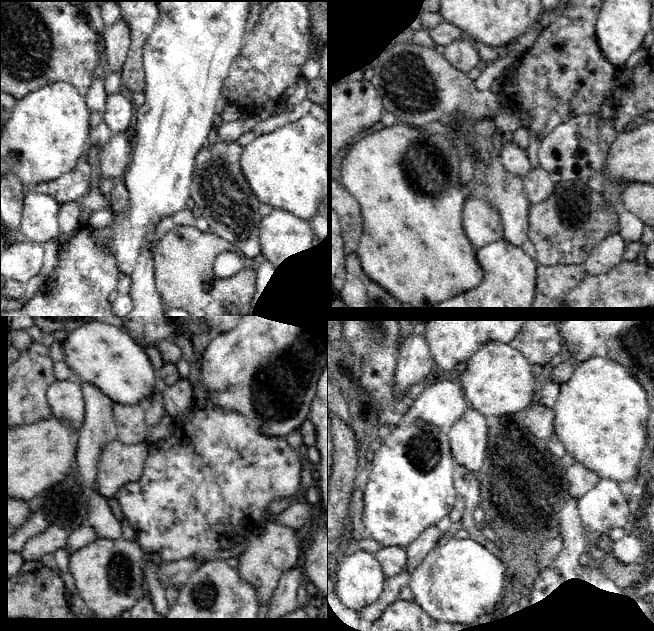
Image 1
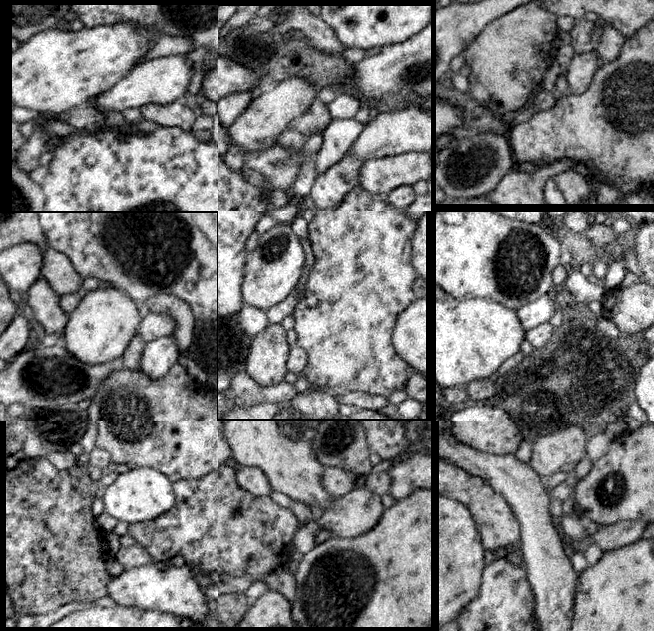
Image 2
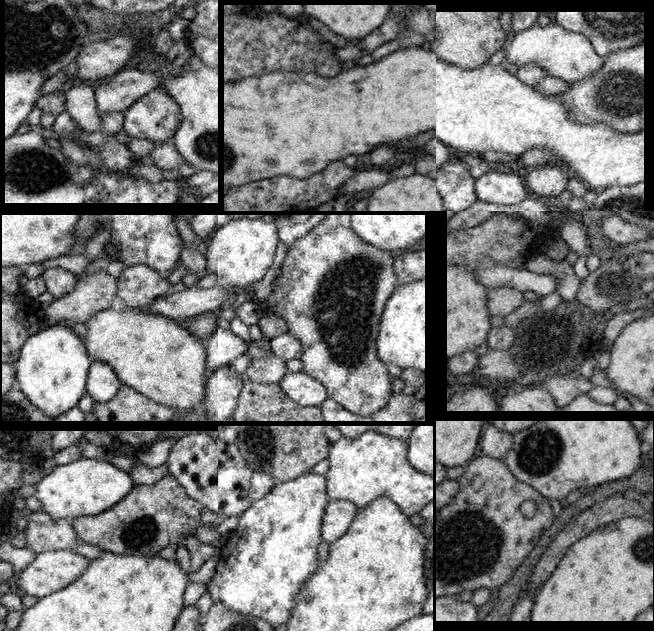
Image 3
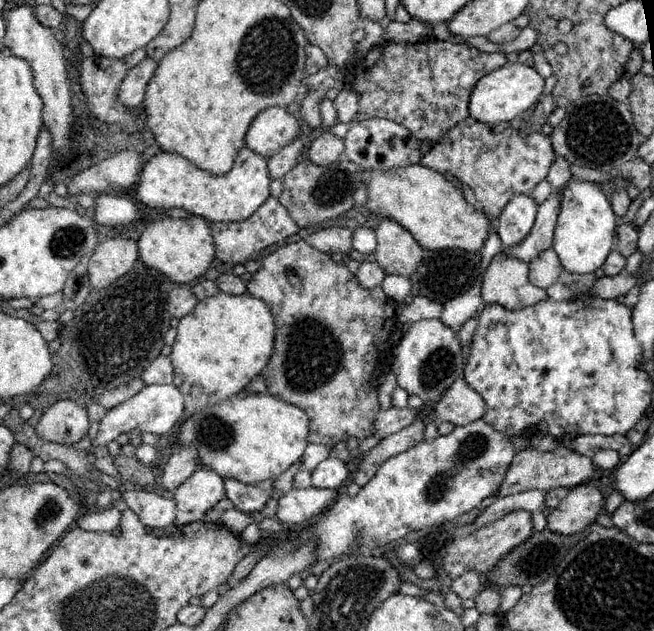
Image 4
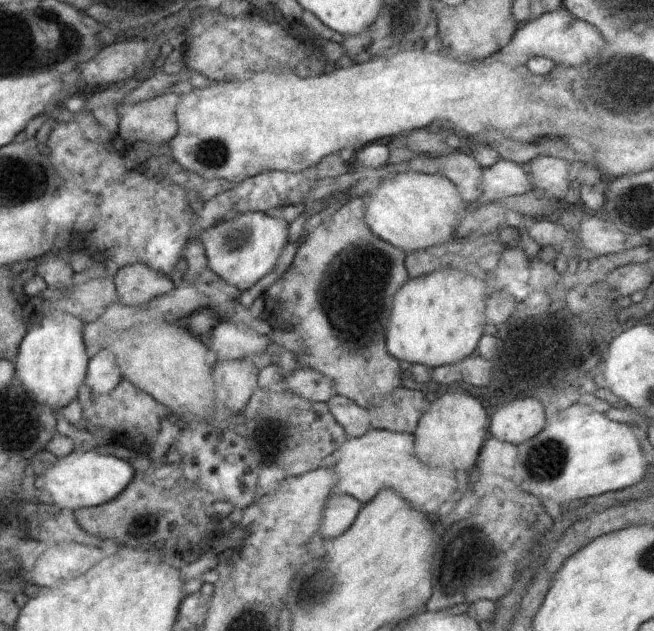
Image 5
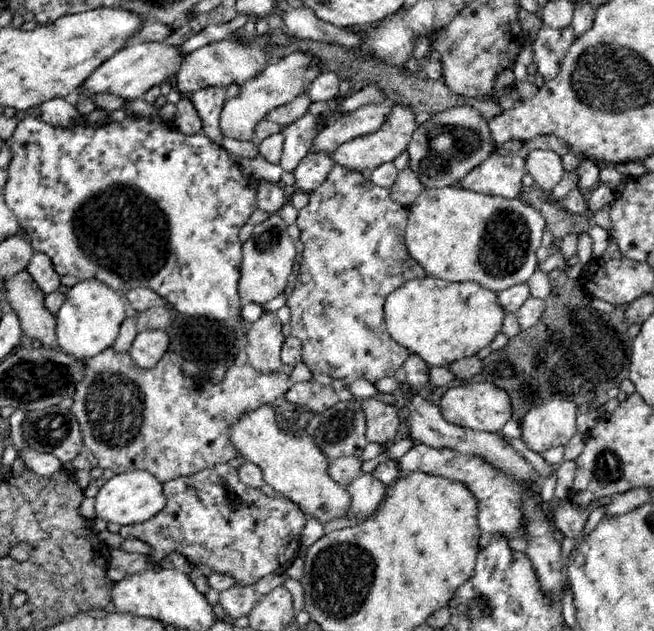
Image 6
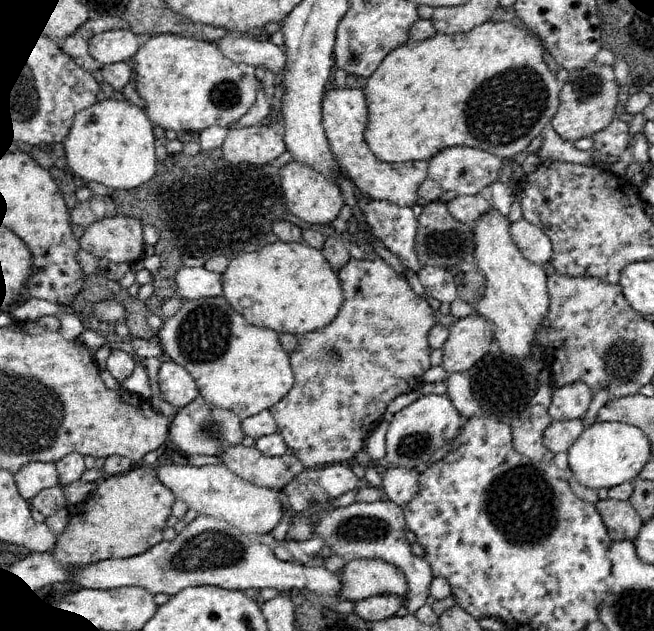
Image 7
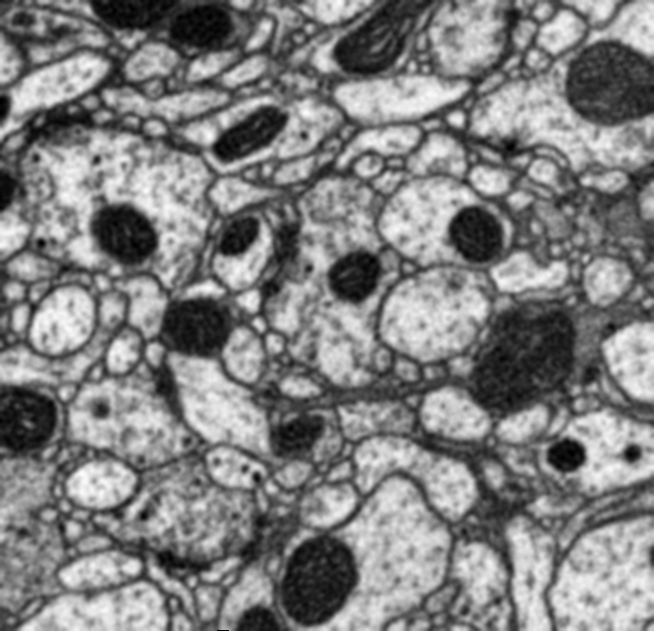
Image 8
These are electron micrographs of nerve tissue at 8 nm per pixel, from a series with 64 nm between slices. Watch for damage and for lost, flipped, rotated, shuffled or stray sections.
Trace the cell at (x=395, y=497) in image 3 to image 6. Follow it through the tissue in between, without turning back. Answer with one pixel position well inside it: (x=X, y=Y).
(x=500, y=500)

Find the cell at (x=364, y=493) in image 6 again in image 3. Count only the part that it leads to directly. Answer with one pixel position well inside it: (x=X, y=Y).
(x=340, y=515)

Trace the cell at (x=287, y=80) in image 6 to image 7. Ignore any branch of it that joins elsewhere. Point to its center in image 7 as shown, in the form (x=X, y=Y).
(x=362, y=576)

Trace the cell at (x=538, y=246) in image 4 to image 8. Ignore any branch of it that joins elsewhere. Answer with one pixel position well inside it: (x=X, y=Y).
(x=17, y=366)

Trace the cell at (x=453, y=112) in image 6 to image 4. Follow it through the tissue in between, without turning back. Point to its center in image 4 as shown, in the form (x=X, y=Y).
(x=249, y=498)

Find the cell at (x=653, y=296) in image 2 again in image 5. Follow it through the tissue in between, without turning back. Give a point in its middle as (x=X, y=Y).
(x=635, y=278)

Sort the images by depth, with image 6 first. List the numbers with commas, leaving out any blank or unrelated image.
6, 2, 7, 8, 4, 1, 5, 3

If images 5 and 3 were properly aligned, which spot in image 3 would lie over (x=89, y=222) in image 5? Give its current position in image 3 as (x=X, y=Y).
(x=90, y=226)

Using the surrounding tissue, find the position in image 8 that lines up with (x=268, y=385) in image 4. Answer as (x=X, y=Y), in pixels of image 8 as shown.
(x=402, y=264)

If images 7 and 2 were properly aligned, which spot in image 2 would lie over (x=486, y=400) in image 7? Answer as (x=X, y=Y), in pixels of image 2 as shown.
(x=223, y=322)

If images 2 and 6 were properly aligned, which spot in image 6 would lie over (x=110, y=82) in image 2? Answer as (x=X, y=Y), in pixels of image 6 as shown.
(x=71, y=78)

